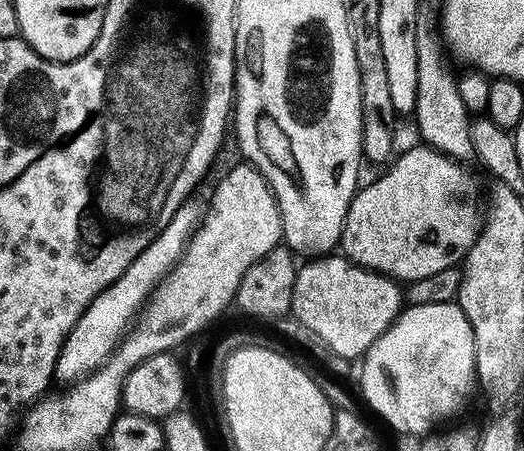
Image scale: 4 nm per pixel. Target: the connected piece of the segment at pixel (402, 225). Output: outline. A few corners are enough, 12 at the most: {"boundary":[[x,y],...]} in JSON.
{"boundary":[[409,148],[356,190],[342,254],[408,284],[485,218],[458,159]]}

